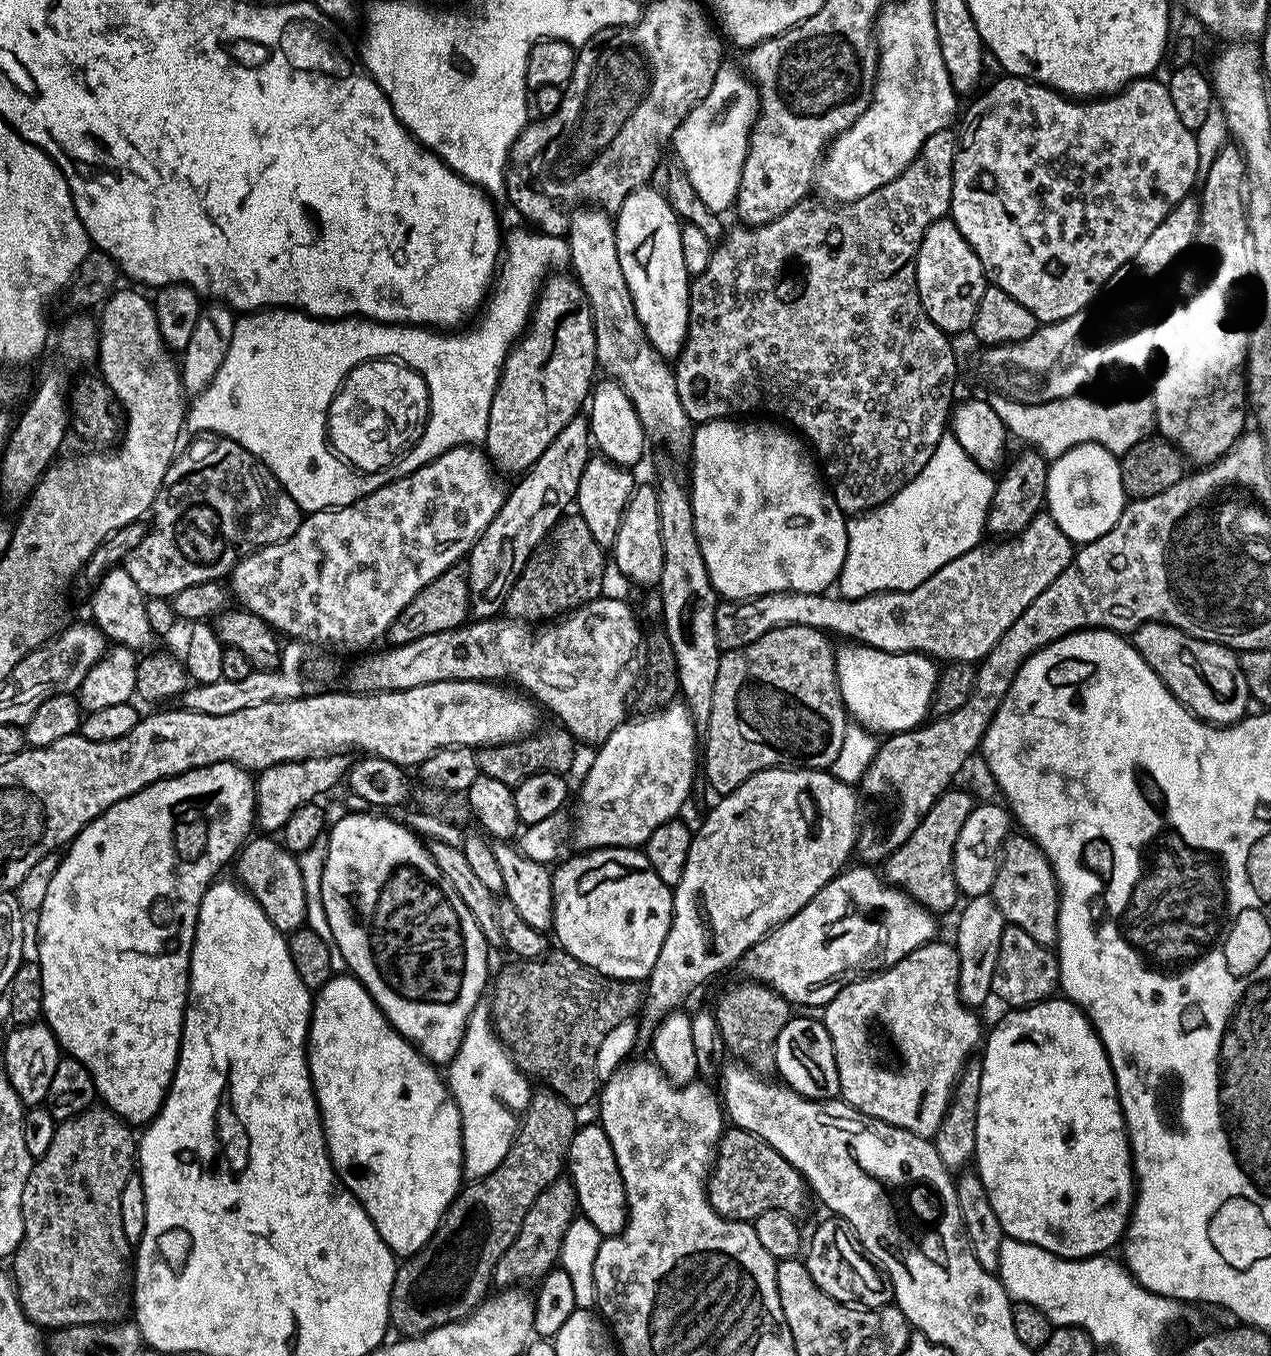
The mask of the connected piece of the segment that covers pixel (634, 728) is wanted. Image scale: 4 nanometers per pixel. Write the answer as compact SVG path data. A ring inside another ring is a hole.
M673 702L664 705L663 708L656 709L639 717L641 720L629 719L627 722L619 724L606 739L604 743L599 745L596 757L592 760L592 765L588 768L588 773L584 776L584 785L580 788L580 809L576 812L576 820L574 816L574 827L570 832L571 843L577 844L577 849L591 850L594 848L635 848L644 845L650 838L650 834L654 834L654 830L658 830L658 826L662 826L666 821L673 819L677 815L676 812L688 800L688 791L692 788L692 771L698 768L698 729L696 723L692 720L692 716L688 712L687 704L683 702Z

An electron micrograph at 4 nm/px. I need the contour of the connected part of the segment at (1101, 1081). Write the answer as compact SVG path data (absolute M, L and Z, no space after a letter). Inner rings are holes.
M1049 998L1040 1001L1039 1004L1032 1004L1029 1008L1013 1008L1005 1011L1005 1016L997 1022L992 1028L992 1033L987 1033L986 1039L982 1044L982 1090L978 1098L978 1138L976 1139L976 1155L974 1157L974 1171L980 1177L982 1186L986 1186L986 1194L990 1198L990 1206L994 1206L994 1214L998 1214L998 1222L1002 1222L1002 1230L1005 1237L1021 1240L1023 1244L1033 1244L1042 1250L1046 1250L1055 1256L1064 1256L1068 1260L1085 1260L1087 1256L1099 1256L1101 1254L1111 1253L1112 1247L1119 1245L1124 1238L1124 1231L1128 1228L1128 1221L1132 1218L1132 1206L1136 1198L1136 1177L1132 1171L1132 1144L1128 1141L1128 1130L1124 1126L1124 1112L1120 1109L1120 1095L1116 1089L1116 1079L1112 1073L1112 1067L1108 1061L1108 1055L1104 1049L1104 1043L1100 1041L1099 1034L1096 1033L1092 1023L1088 1021L1087 1016L1078 1005L1073 1004L1067 998Z

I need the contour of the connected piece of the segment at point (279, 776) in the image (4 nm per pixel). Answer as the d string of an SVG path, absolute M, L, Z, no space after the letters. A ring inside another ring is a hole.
M344 754L311 756L308 760L291 760L275 764L259 773L256 783L256 818L265 833L279 833L290 822L290 814L302 806L319 801L336 783L347 777L349 757Z

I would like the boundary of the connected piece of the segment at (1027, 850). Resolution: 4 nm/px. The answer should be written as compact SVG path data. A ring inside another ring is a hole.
M1009 835L1000 853L1000 865L992 883L991 898L1002 910L1008 924L1026 930L1034 942L1052 948L1055 945L1056 923L1060 913L1060 887L1056 885L1056 875L1052 864L1046 858L1036 841L1027 835Z

